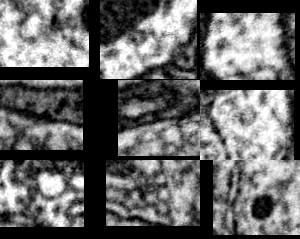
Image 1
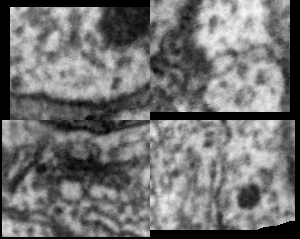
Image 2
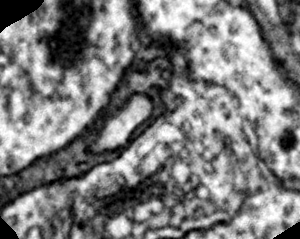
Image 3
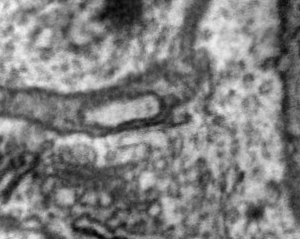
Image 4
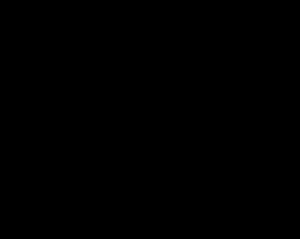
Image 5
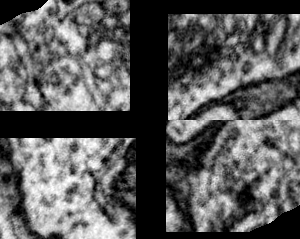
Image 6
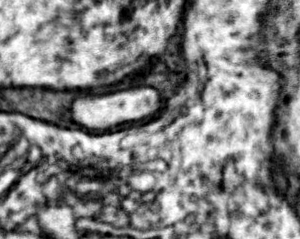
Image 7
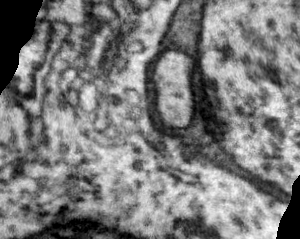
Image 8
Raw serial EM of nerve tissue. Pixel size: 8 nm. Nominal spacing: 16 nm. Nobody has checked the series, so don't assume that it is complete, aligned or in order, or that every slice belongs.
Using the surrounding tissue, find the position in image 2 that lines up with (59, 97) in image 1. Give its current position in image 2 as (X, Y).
(85, 114)

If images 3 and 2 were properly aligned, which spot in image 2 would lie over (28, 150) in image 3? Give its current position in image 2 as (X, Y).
(38, 83)

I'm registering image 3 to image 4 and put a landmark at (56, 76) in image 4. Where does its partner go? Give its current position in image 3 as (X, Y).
(46, 134)

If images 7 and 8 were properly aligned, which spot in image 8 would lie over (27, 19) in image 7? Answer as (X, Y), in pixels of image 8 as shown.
(262, 18)

